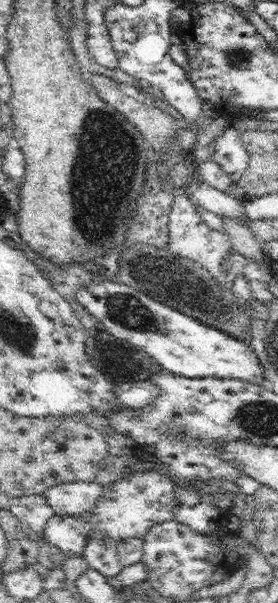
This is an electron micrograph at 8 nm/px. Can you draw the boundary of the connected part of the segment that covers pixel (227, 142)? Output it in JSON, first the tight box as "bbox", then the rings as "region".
{"bbox":[211,125,249,183],"region":[[[232,125],[213,139],[211,148],[215,148],[213,161],[220,164],[233,182],[237,183],[249,166],[248,150],[244,148],[241,134]]]}

